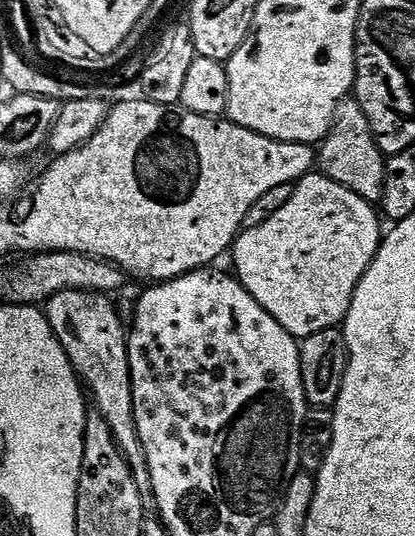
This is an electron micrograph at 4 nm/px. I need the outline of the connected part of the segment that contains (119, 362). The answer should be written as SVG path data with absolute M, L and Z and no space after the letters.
M66 292L63 296L52 297L50 305L45 305L44 311L47 319L42 321L42 324L49 320L54 335L64 346L66 353L70 355L70 362L74 366L74 371L78 373L81 383L89 391L90 388L94 391L94 396L98 399L97 411L108 422L118 443L118 449L122 451L122 455L130 464L142 464L144 450L134 421L134 394L130 387L128 332L125 327L122 329L122 320L118 317L117 310L102 296L89 296L86 292Z

